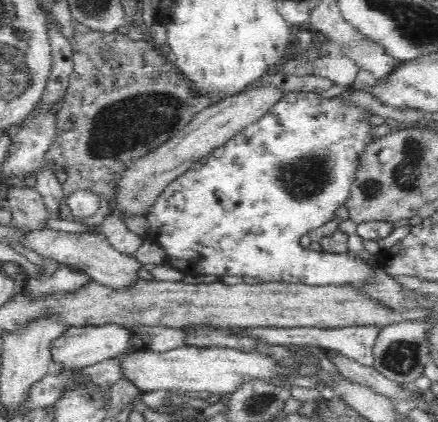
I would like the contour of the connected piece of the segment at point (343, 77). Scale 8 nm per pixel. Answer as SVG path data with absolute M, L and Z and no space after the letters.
M337 55L324 58L324 60L316 60L310 66L310 73L328 77L336 81L336 84L349 87L353 84L354 78L358 76L360 69L357 62Z

